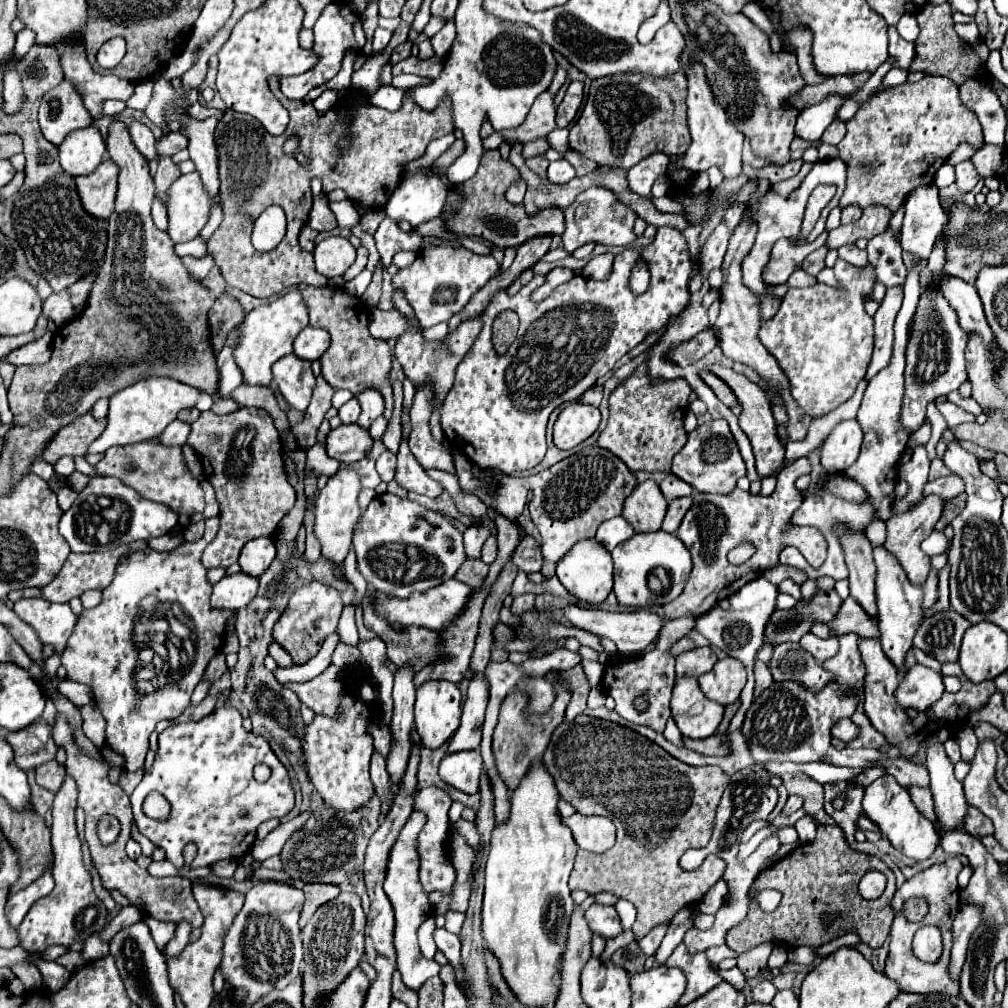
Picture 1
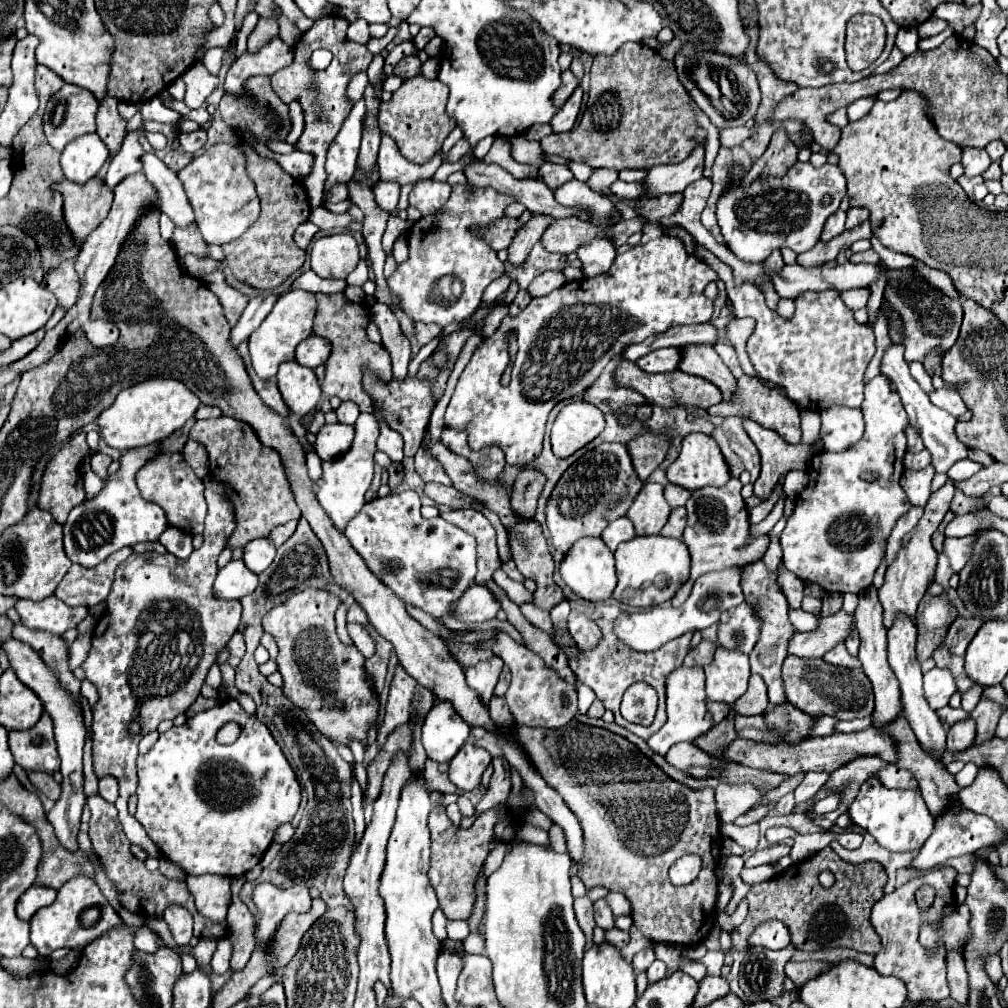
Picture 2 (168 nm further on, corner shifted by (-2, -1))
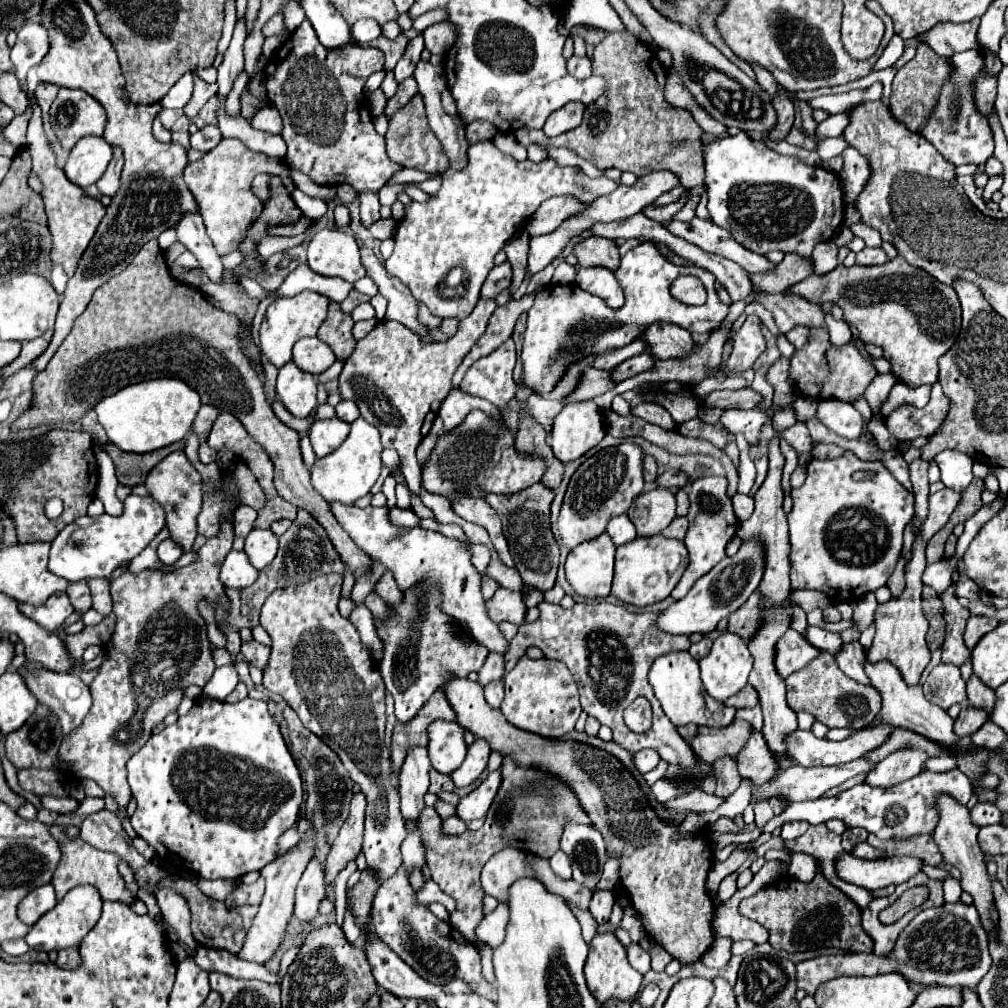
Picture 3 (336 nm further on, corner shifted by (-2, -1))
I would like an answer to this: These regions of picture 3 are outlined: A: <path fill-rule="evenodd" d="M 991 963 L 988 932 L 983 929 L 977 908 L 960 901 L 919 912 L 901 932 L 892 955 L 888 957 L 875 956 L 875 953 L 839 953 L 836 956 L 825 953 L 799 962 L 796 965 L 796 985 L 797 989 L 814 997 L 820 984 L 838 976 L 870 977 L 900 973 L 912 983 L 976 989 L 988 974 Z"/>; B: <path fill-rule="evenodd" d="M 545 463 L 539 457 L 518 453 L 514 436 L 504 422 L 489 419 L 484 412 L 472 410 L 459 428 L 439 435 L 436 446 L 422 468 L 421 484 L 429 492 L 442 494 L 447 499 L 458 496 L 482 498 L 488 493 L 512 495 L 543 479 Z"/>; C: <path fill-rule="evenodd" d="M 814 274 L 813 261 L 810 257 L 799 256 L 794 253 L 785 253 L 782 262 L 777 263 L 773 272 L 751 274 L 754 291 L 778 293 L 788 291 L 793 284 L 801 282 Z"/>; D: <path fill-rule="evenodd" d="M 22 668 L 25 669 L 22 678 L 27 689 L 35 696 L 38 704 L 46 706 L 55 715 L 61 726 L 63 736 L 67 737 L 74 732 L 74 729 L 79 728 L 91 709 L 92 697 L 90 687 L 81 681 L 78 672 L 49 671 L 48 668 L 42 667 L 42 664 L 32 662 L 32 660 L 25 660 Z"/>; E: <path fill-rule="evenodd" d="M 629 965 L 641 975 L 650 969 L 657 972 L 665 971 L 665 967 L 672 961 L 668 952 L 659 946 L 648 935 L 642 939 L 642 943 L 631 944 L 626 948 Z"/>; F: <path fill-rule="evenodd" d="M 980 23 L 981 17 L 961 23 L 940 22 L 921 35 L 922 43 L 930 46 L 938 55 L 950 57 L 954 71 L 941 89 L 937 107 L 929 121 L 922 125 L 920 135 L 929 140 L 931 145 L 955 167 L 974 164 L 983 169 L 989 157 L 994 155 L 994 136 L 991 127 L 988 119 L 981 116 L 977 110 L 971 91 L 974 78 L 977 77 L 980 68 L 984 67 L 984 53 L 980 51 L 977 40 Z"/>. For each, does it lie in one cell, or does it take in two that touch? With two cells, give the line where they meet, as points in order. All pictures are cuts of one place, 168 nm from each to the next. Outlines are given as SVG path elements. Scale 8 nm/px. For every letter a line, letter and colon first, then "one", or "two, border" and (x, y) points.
A: one
B: one
C: one
D: one
E: two, border (637, 944), (650, 956), (651, 968)
F: two, border (979, 49), (971, 48), (952, 53), (949, 56)

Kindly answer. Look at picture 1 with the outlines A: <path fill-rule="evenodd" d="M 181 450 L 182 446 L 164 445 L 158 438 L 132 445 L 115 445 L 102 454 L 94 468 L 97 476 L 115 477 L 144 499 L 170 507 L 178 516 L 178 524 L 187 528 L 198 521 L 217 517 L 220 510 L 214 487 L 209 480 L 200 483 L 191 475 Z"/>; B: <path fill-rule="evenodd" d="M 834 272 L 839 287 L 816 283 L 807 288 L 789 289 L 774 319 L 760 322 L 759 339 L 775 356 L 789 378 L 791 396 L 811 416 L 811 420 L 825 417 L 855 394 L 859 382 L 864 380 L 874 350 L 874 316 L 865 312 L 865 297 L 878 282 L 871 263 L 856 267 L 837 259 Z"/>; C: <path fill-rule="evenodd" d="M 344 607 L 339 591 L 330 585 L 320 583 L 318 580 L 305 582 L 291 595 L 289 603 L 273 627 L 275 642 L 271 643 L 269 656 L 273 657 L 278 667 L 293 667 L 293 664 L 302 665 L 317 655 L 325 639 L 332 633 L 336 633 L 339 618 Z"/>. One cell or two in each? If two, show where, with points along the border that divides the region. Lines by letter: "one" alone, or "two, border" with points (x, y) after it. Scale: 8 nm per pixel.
A: two, border (200, 483), (203, 491), (203, 519)
B: one
C: two, border (275, 642), (291, 657), (293, 663)

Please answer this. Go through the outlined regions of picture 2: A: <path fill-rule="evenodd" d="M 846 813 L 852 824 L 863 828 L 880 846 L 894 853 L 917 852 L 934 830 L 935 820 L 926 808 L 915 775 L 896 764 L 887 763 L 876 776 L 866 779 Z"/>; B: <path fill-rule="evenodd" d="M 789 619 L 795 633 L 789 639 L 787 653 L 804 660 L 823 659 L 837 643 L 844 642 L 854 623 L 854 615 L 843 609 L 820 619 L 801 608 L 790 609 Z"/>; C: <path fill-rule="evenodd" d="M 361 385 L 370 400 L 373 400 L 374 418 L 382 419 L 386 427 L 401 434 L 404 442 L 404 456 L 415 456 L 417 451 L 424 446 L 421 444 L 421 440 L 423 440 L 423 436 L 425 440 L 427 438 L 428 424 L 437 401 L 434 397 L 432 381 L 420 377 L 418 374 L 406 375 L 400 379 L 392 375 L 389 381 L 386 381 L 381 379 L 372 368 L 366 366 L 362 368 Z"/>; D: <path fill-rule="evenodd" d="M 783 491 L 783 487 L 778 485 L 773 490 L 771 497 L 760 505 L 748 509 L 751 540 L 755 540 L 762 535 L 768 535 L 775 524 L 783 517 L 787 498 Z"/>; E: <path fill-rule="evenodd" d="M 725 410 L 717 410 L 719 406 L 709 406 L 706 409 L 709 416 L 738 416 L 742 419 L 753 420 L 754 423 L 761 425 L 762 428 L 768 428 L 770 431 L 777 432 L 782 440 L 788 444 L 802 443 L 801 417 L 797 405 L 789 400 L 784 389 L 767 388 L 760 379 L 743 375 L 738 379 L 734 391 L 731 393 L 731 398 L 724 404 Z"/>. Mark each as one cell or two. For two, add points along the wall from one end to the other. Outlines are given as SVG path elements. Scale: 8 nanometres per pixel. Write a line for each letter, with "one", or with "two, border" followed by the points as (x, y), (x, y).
A: two, border (876, 776), (886, 787), (917, 789)
B: two, border (820, 619), (819, 626), (815, 630), (795, 631)
C: one
D: two, border (782, 494), (774, 503), (772, 509), (760, 521), (750, 524)
E: one

